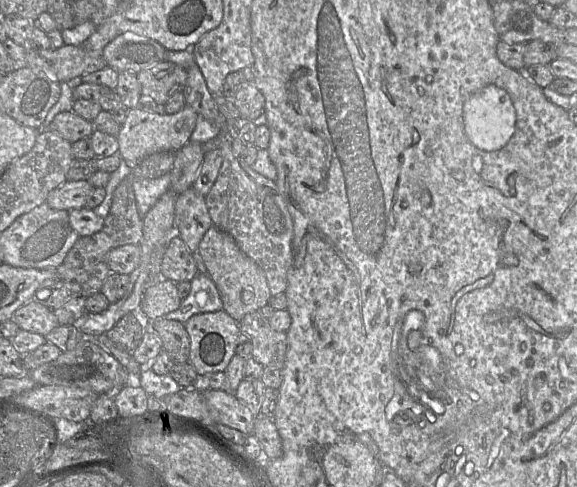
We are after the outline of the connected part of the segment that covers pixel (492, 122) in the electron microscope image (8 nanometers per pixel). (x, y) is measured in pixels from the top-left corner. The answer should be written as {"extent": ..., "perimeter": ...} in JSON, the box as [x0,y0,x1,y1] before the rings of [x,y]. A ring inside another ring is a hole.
{"extent":[463,84,516,152],"perimeter":[[[494,84],[475,92],[463,105],[463,123],[475,148],[488,152],[502,149],[513,136],[516,127],[516,111],[509,94]]]}

